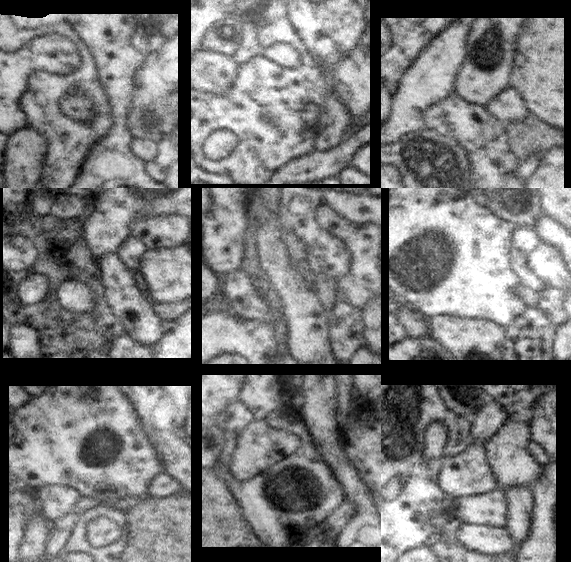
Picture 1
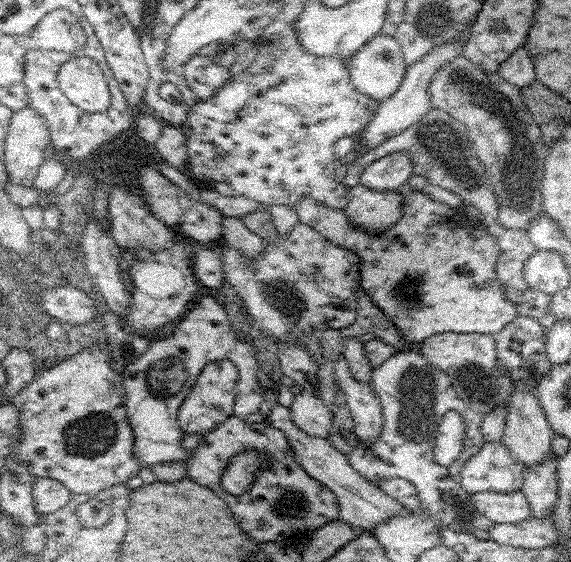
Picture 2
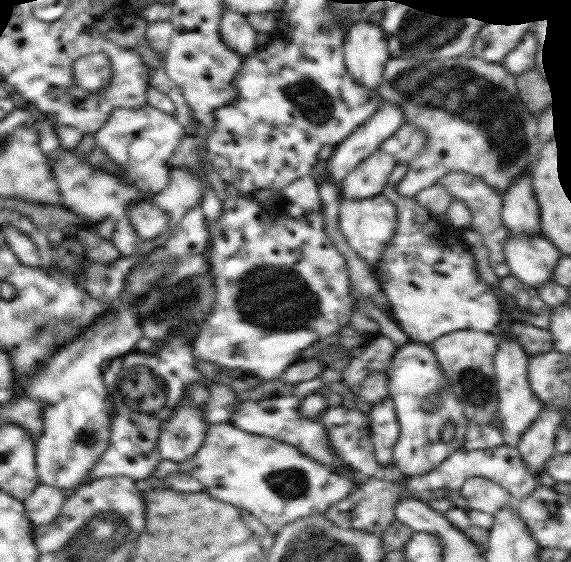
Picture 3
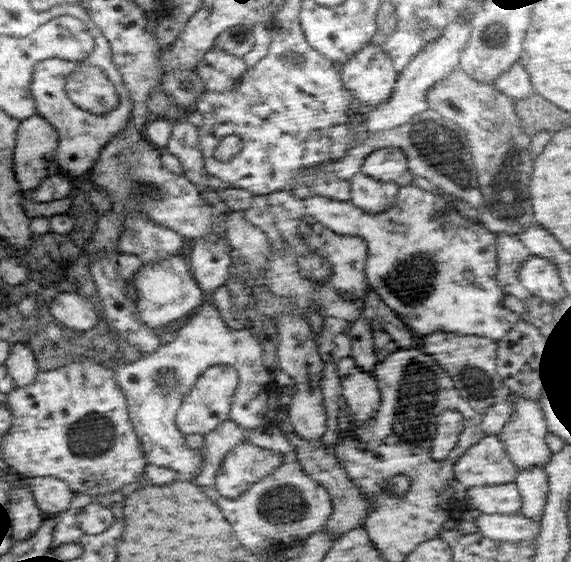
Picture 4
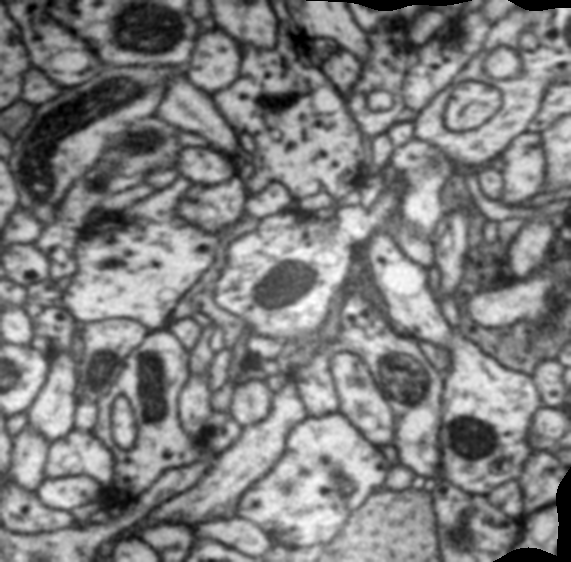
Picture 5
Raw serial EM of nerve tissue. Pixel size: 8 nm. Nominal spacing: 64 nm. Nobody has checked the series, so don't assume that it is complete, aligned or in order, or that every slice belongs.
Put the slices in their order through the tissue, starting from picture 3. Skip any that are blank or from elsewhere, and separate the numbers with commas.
3, 5, 2, 4, 1

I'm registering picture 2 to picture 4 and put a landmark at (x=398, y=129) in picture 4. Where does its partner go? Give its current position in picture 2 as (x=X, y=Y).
(x=406, y=131)

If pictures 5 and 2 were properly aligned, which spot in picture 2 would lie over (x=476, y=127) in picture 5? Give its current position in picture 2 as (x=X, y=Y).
(x=76, y=105)

